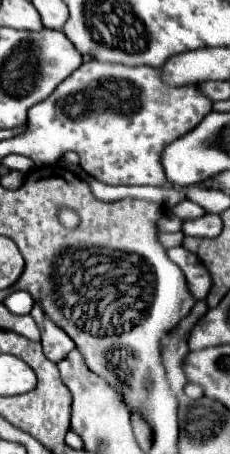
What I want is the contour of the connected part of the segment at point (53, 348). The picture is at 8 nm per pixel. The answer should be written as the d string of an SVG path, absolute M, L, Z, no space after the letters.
M39 302L33 304L31 316L35 318L35 322L39 322L39 330L41 330L41 344L43 344L43 352L51 362L59 362L63 356L67 356L73 348L75 342L67 336L65 330L61 330L39 306Z

